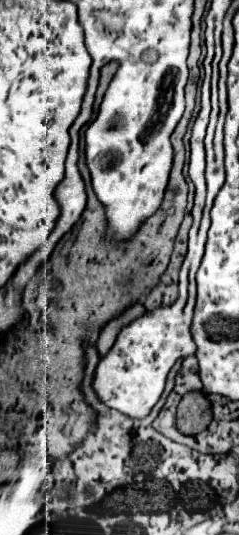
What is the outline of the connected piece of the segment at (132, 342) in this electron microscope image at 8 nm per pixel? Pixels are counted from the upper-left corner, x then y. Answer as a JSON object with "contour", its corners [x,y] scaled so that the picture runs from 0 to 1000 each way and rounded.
{"contour":[[[787,493],[762,497],[753,505],[753,531],[745,531],[745,557],[711,572],[669,572],[603,591],[569,594],[552,606],[510,613],[494,624],[485,643],[469,654],[410,677],[402,695],[393,695],[393,733],[402,740],[469,766],[510,770],[519,778],[552,778],[561,785],[611,781],[644,755],[669,748],[686,721],[695,721],[695,703],[711,688],[736,680],[745,665],[745,617],[762,606],[762,583],[778,572],[778,553],[787,553]]]}

